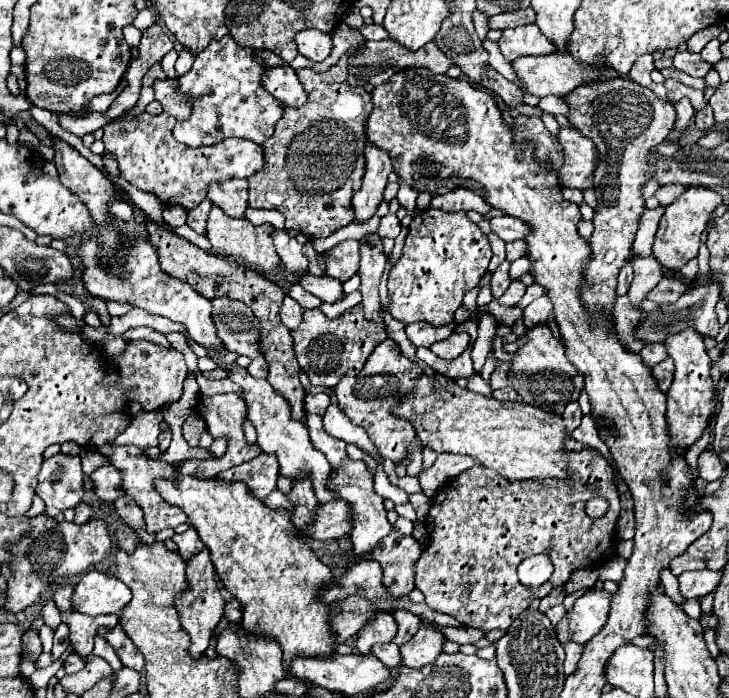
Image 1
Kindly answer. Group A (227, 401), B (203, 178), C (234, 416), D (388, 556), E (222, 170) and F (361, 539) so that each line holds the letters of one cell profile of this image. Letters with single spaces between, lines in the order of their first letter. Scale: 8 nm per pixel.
A C
B E
D
F

